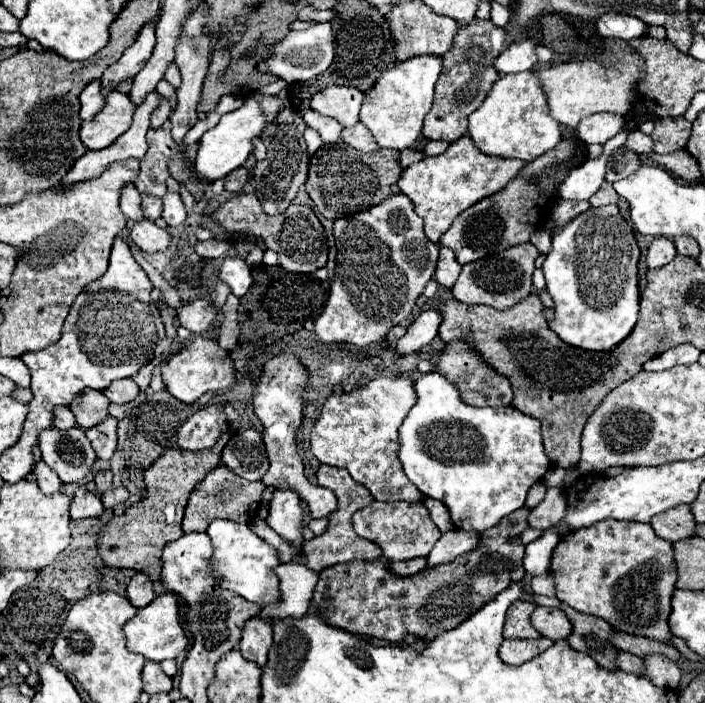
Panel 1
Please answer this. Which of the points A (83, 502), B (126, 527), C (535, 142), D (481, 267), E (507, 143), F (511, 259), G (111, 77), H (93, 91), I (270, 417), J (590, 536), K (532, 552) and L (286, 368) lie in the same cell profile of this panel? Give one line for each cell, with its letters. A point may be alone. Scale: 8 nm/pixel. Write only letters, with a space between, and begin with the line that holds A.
A
B
C E
D F
G
H
I L
J
K

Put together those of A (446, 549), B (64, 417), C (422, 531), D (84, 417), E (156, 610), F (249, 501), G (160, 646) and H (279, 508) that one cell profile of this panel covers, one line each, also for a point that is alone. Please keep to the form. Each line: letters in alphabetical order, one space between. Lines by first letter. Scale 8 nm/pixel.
A
B
C
D
E G
F
H

